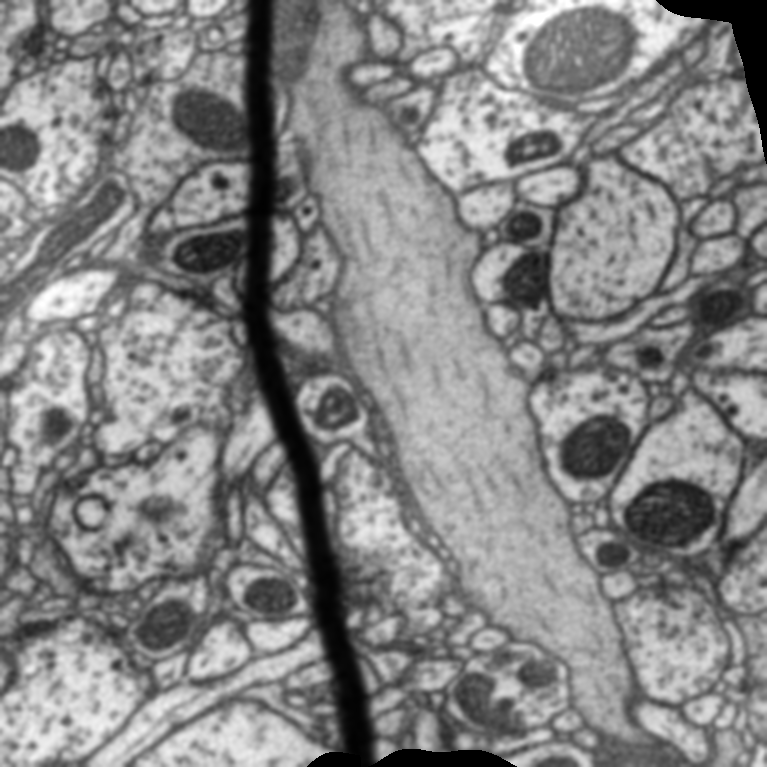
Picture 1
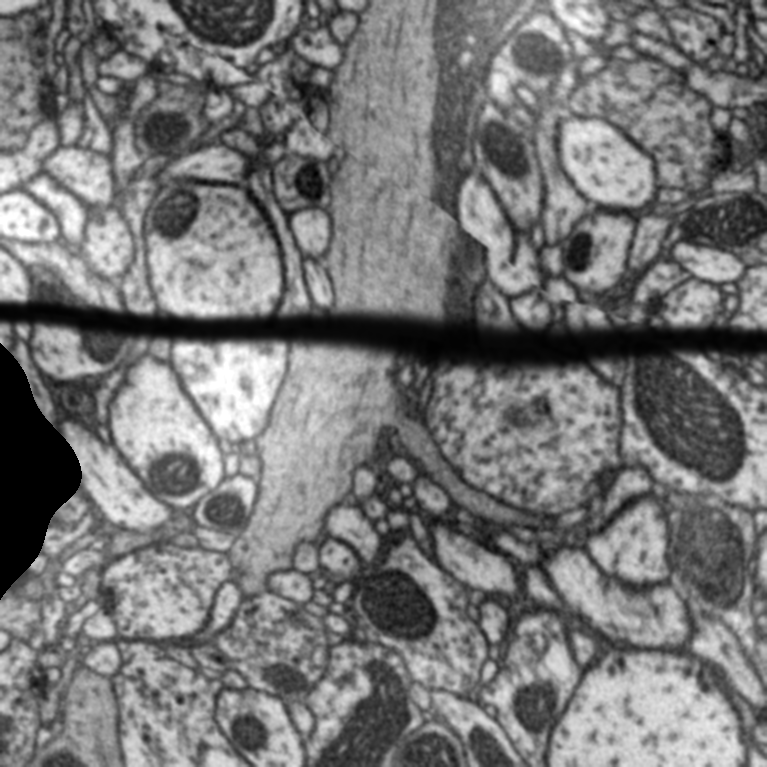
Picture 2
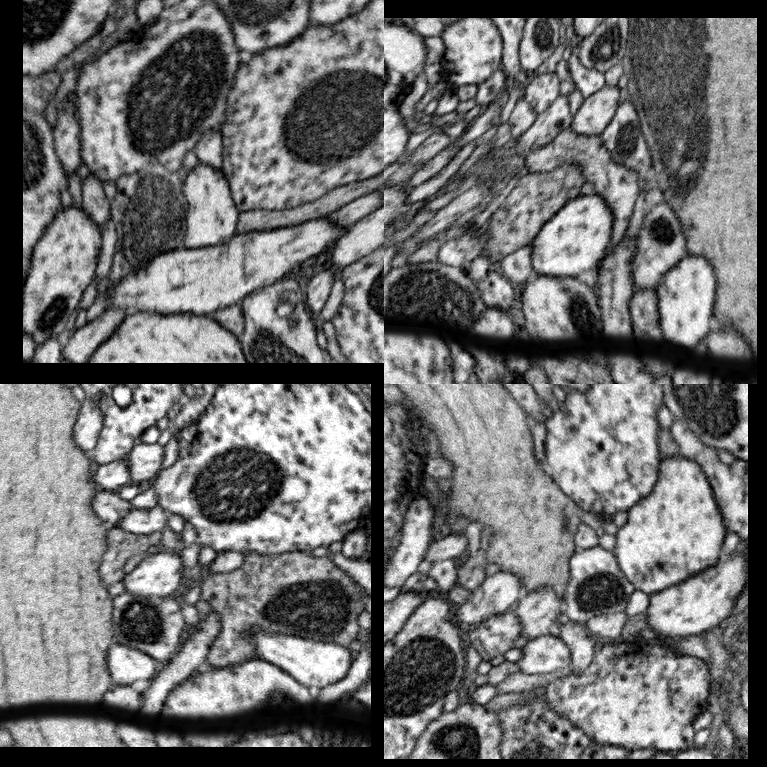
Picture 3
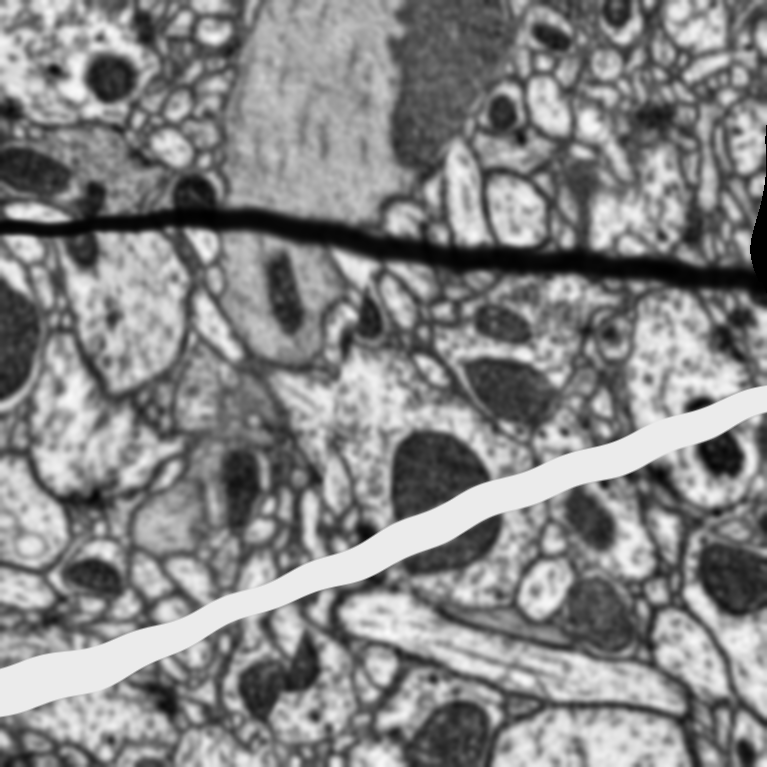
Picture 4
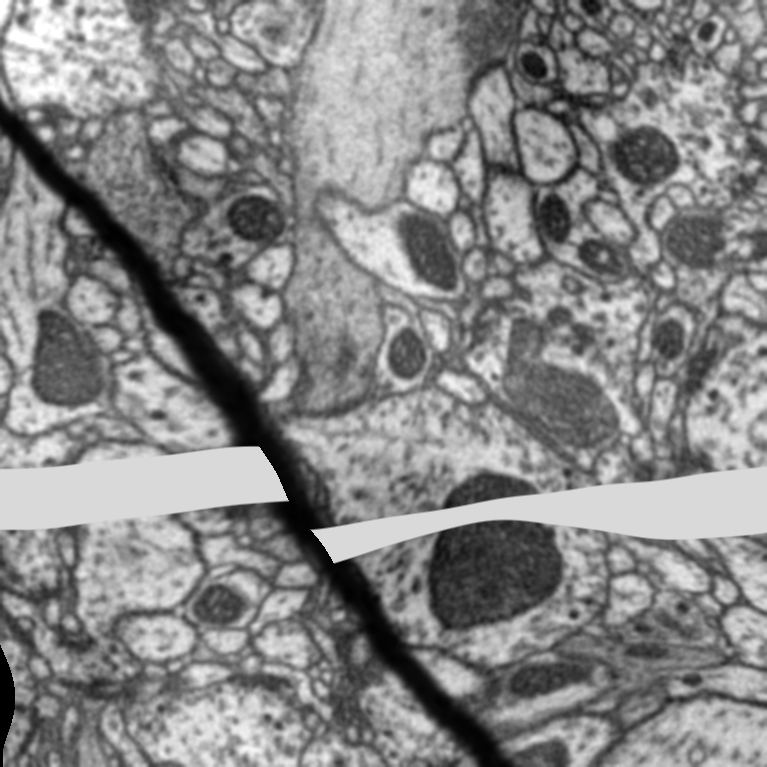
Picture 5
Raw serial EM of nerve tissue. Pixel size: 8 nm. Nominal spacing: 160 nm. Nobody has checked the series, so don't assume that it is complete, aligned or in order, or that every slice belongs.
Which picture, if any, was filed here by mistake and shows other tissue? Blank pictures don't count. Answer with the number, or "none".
none

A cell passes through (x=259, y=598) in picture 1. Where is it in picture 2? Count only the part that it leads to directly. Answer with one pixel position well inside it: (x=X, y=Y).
(x=631, y=483)

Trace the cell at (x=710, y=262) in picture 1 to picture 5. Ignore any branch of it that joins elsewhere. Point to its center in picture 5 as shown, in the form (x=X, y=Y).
(x=90, y=301)

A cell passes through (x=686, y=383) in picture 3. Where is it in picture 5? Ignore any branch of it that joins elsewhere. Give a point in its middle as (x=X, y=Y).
(x=438, y=329)

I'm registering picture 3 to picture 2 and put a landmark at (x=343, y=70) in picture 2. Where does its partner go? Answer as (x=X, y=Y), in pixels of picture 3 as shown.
(x=82, y=541)

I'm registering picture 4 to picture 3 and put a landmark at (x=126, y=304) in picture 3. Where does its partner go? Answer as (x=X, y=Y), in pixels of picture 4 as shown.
(x=631, y=696)

